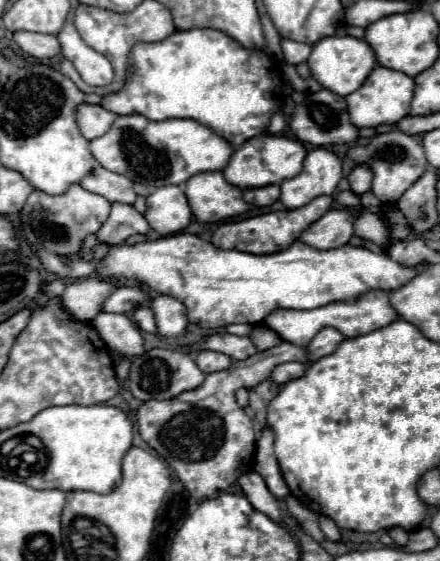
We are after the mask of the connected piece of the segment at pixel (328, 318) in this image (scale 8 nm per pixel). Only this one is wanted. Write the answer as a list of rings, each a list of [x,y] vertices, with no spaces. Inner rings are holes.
[[[369,290],[365,294],[361,294],[355,302],[331,302],[325,304],[321,308],[315,310],[273,310],[269,316],[265,316],[263,324],[267,328],[271,328],[273,332],[277,332],[281,336],[281,340],[297,344],[297,346],[307,346],[307,342],[311,342],[311,338],[331,326],[335,330],[339,330],[345,338],[355,338],[359,334],[369,334],[371,330],[383,328],[391,322],[395,322],[399,316],[397,312],[389,306],[389,294],[385,290]]]

